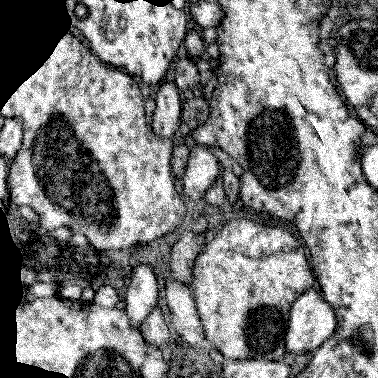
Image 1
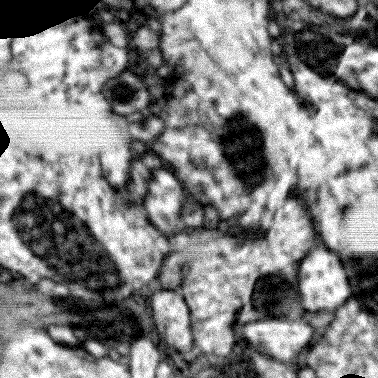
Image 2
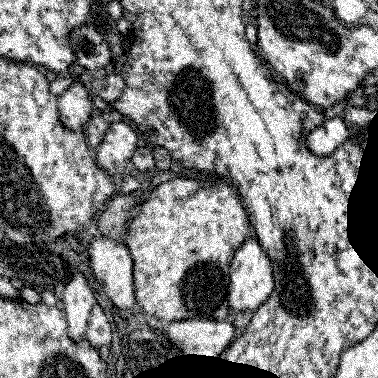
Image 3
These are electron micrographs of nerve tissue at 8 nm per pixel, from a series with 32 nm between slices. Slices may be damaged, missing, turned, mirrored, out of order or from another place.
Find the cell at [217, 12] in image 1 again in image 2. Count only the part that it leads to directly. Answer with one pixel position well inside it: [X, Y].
[144, 38]

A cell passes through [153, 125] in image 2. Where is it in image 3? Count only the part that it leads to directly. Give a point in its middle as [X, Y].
[112, 87]

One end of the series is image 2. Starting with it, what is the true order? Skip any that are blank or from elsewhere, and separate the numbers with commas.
2, 3, 1

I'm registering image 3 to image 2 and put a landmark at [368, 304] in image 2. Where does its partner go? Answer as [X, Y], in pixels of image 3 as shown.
[287, 300]

